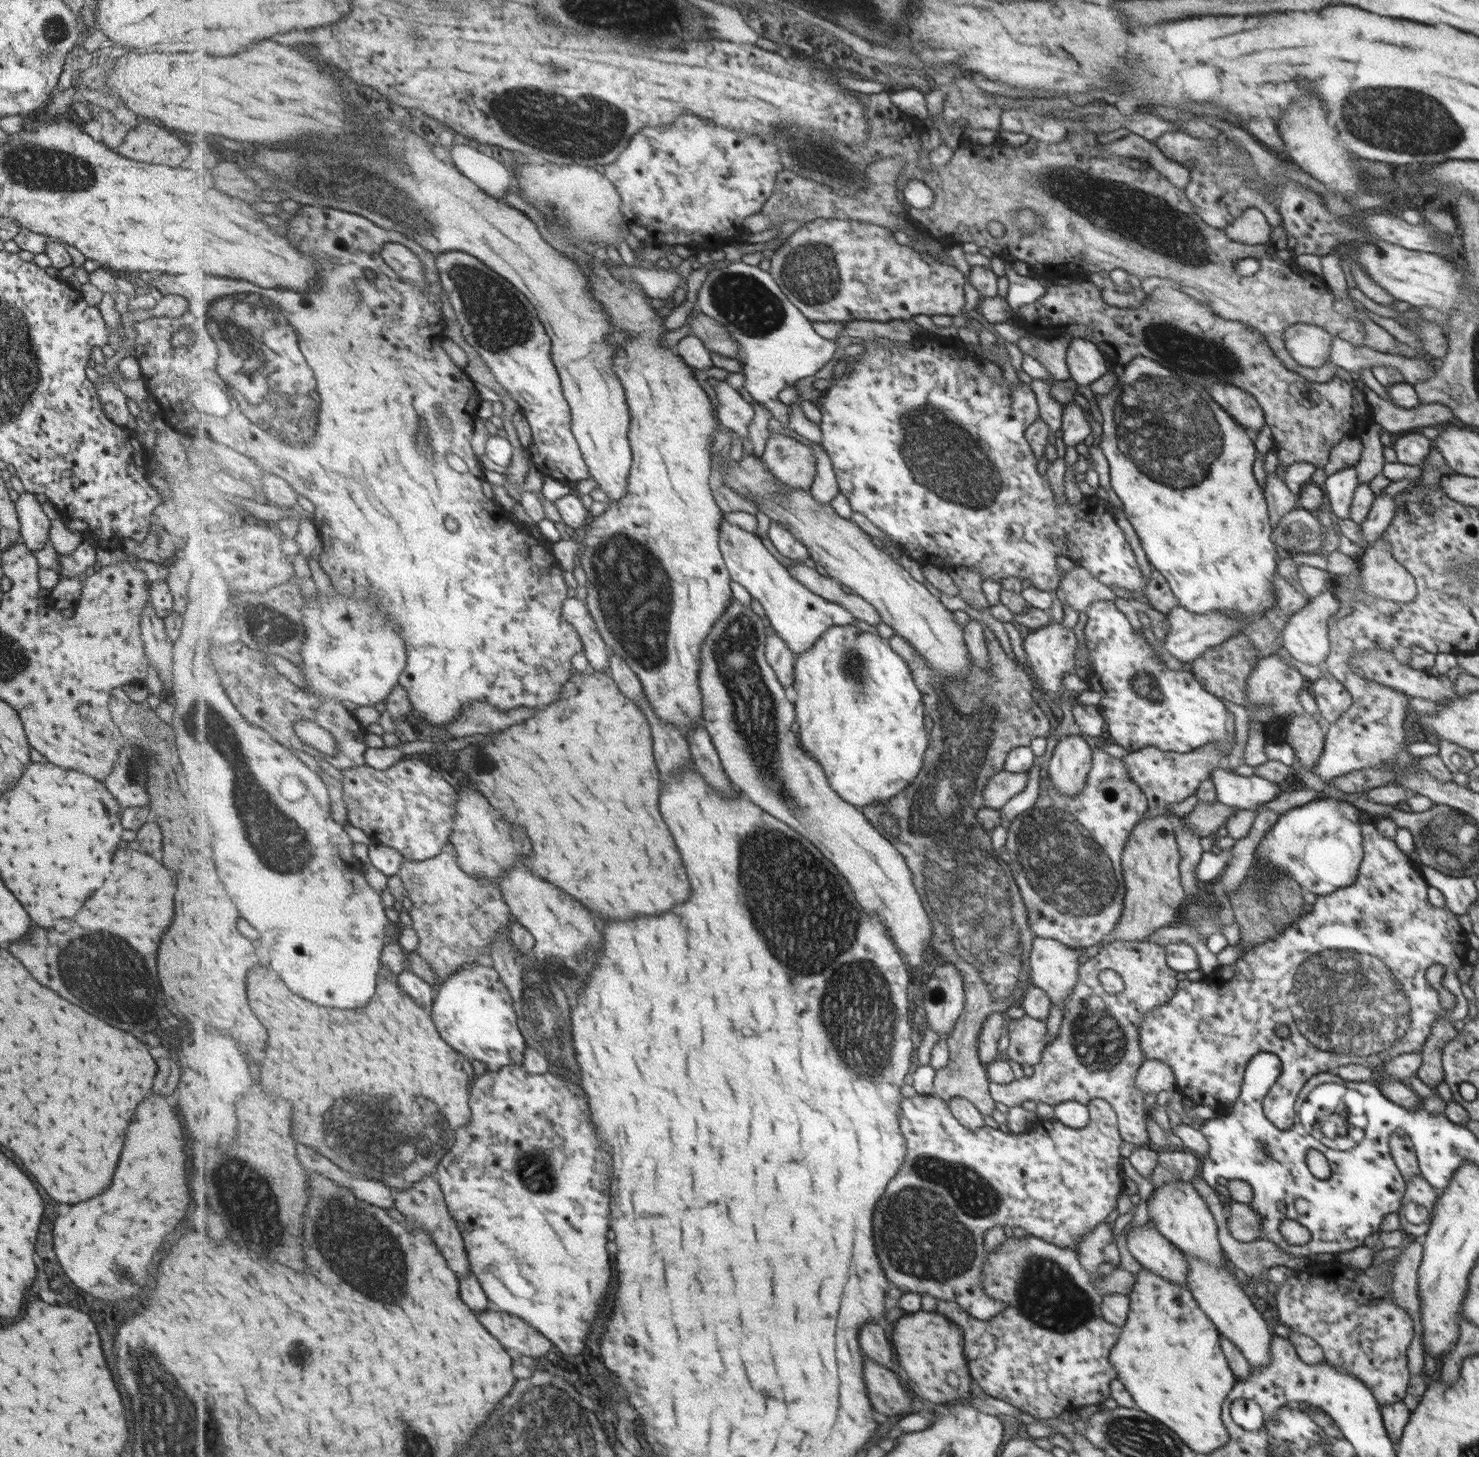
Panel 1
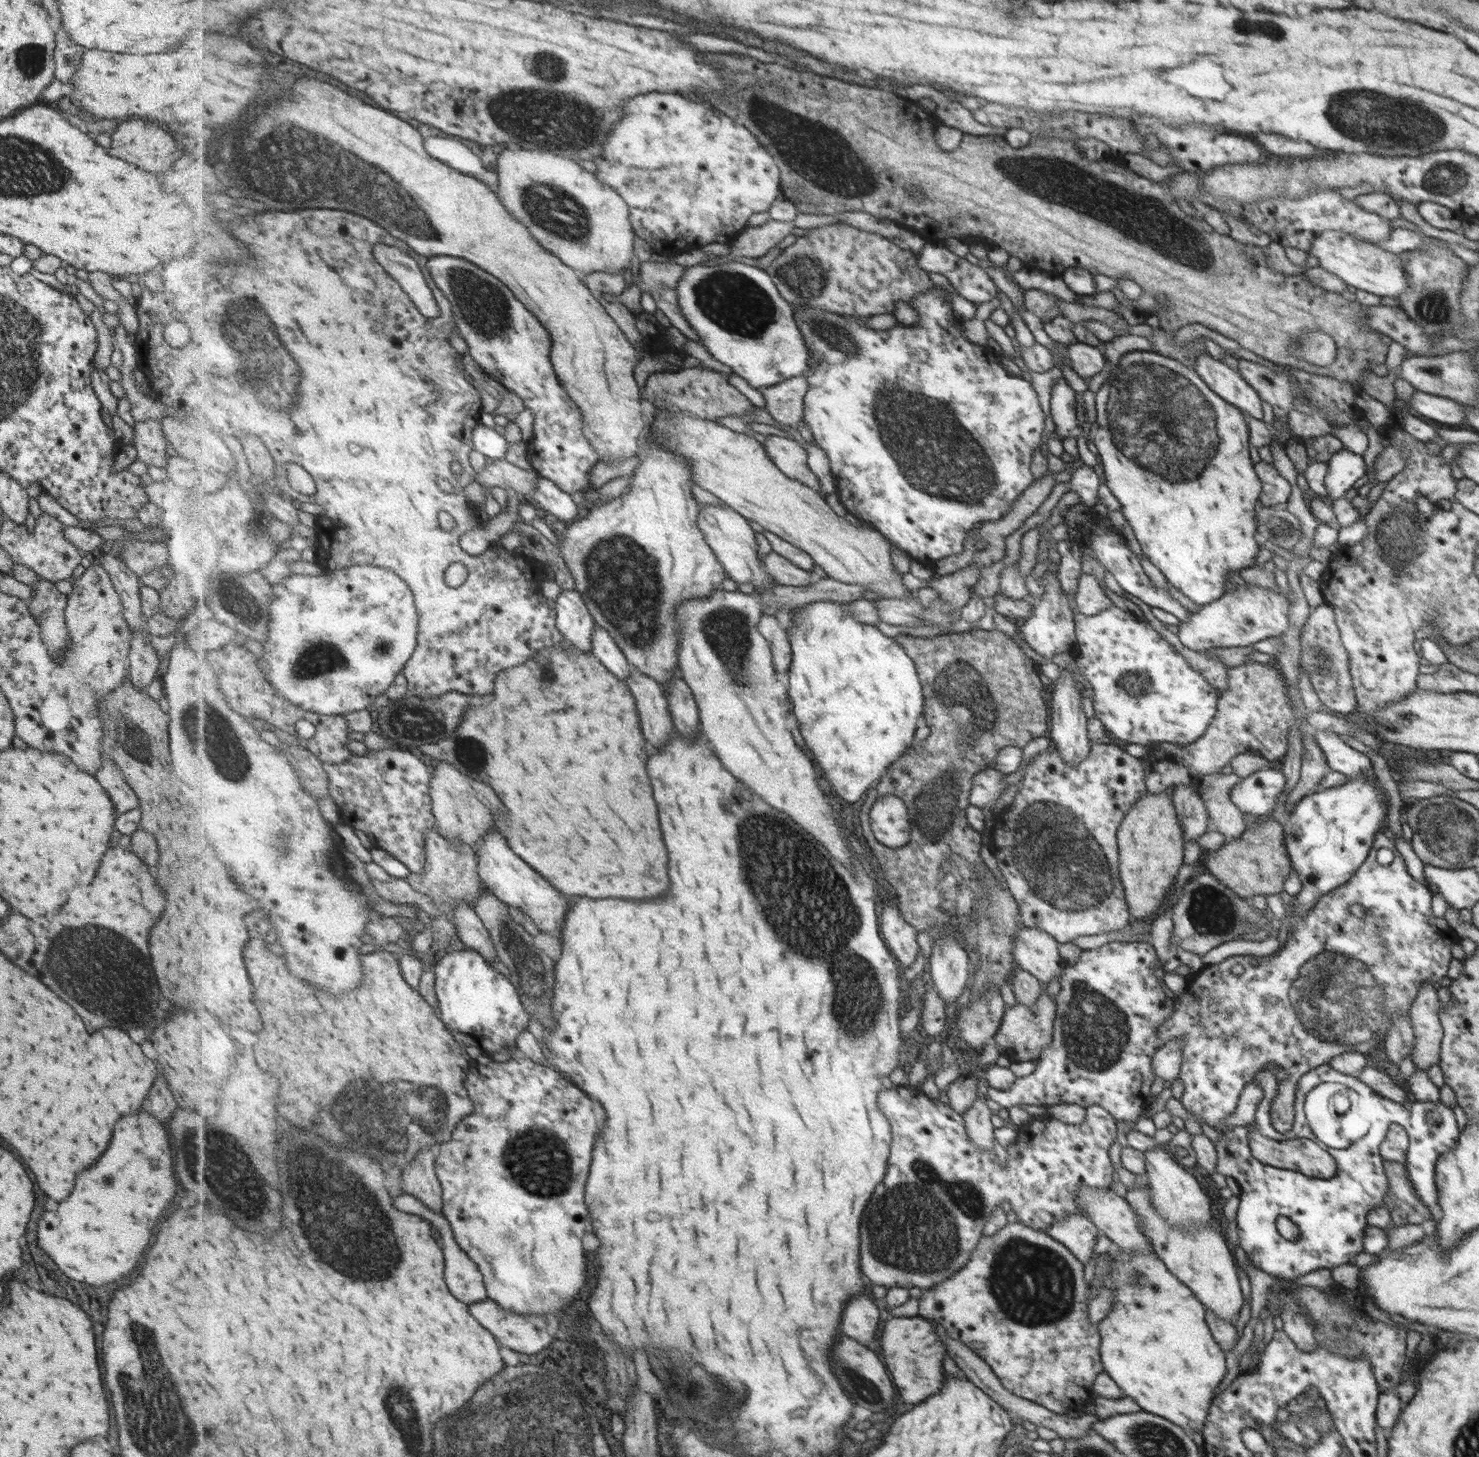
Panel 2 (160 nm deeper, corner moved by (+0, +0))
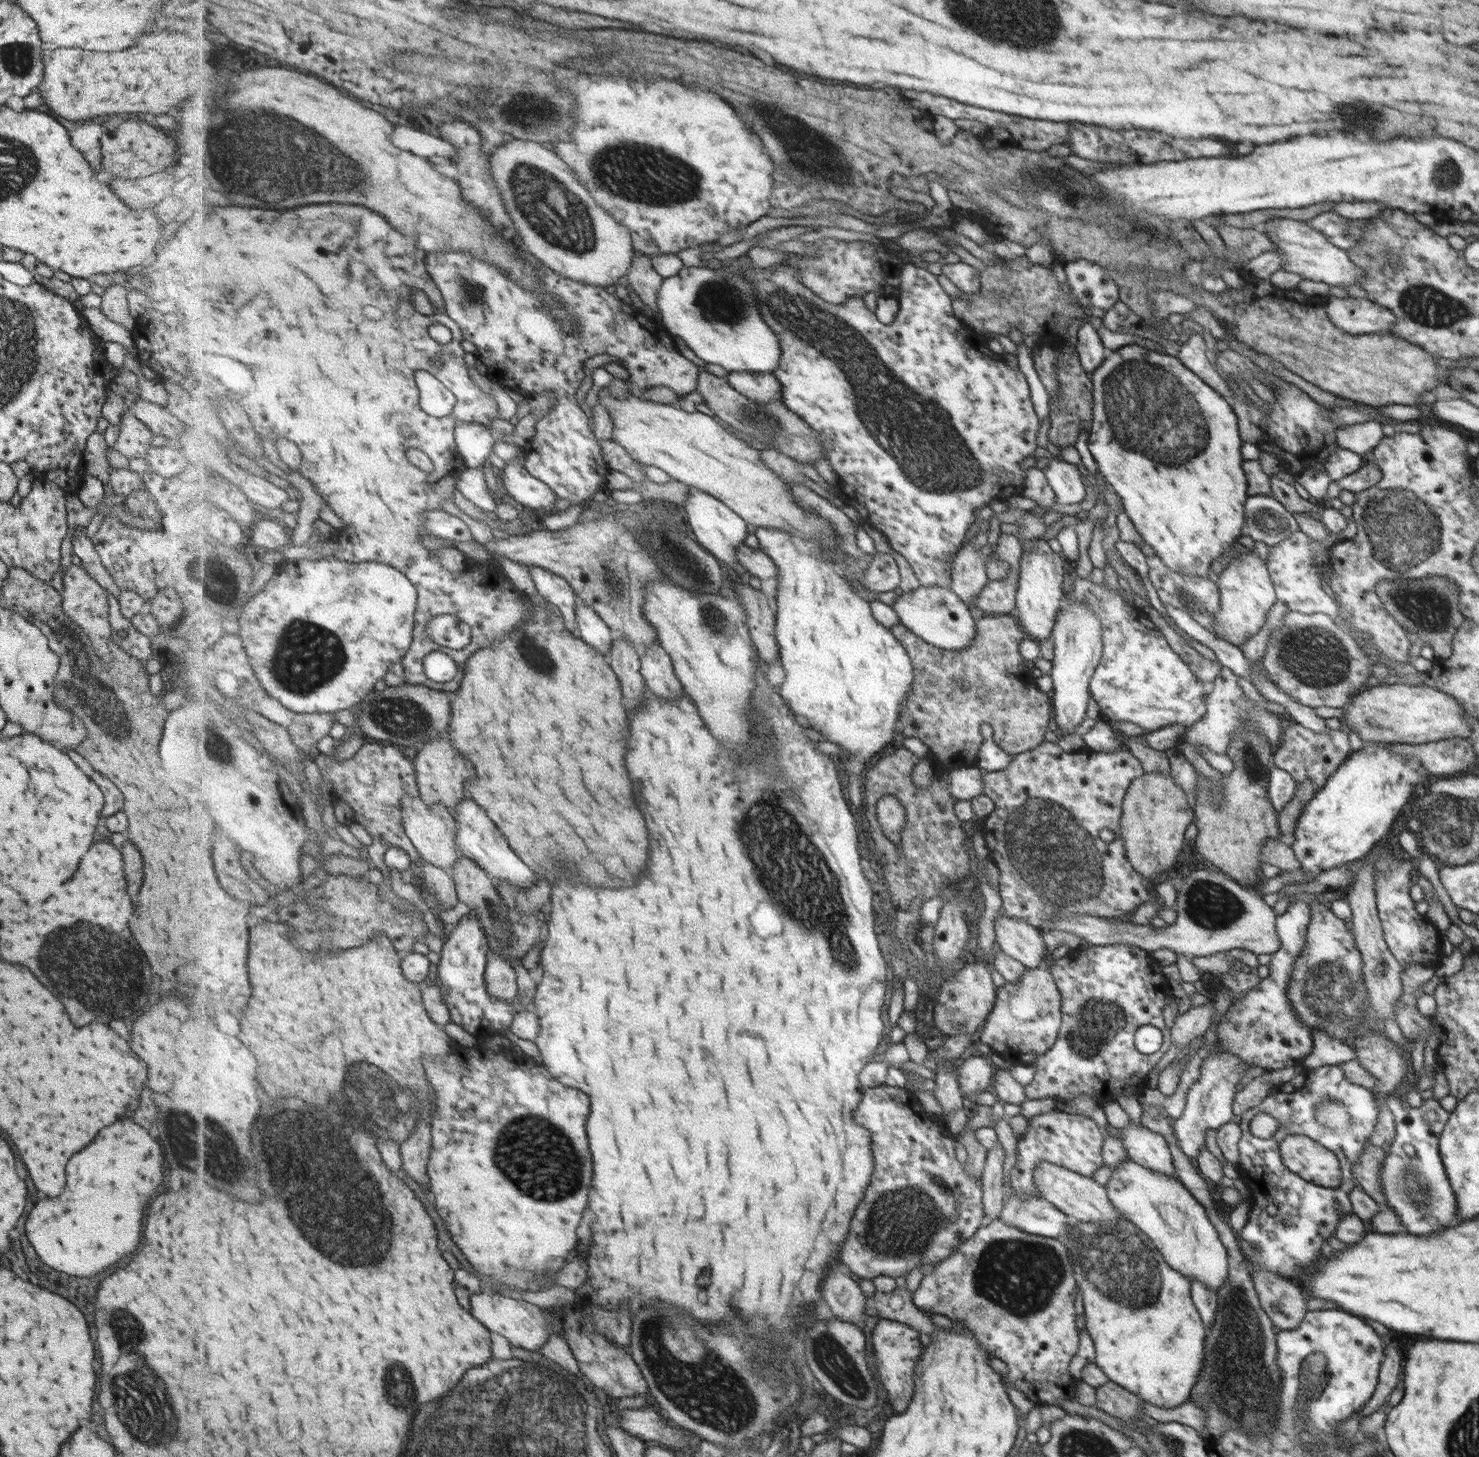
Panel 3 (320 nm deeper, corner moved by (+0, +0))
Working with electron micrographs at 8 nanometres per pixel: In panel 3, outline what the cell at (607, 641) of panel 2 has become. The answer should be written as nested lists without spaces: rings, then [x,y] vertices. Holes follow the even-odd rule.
[[[577,598],[576,621],[578,624],[577,634],[590,645],[593,645],[602,655],[607,658],[611,656],[612,644],[616,633],[599,616],[599,613]]]

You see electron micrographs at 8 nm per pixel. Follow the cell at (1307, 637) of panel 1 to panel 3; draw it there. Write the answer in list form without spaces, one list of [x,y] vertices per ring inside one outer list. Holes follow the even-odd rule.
[[[1252,550],[1250,553],[1240,553],[1229,559],[1227,566],[1213,578],[1218,587],[1218,612],[1214,613],[1214,632],[1217,638],[1239,646],[1248,636],[1255,634],[1262,626],[1265,615],[1275,602],[1275,586],[1266,563],[1257,557]]]

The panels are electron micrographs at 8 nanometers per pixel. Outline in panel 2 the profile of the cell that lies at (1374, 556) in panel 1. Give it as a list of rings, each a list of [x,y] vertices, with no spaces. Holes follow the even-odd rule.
[[[1323,602],[1310,610],[1308,619],[1300,629],[1300,670],[1304,671],[1313,692],[1328,712],[1339,715],[1349,713],[1356,706],[1355,689],[1348,669],[1348,654],[1340,640],[1339,627],[1335,623],[1335,610]]]

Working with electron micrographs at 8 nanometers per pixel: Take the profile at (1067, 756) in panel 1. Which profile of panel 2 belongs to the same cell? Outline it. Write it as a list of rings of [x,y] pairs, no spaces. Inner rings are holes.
[[[1062,669],[1059,673],[1058,678],[1054,681],[1054,686],[1051,695],[1052,704],[1052,727],[1049,728],[1049,740],[1054,742],[1055,748],[1060,752],[1062,759],[1066,763],[1072,765],[1082,761],[1082,758],[1087,756],[1089,747],[1091,745],[1088,739],[1088,718],[1085,717],[1083,709],[1081,709],[1081,698],[1082,688],[1080,684],[1073,678],[1073,672]]]

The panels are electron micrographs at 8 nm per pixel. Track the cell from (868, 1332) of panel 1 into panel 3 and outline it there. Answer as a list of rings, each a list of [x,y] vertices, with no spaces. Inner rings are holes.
[[[833,1263],[826,1270],[821,1292],[834,1318],[859,1326],[863,1325],[866,1298],[862,1295],[858,1282],[846,1274],[841,1263]]]

